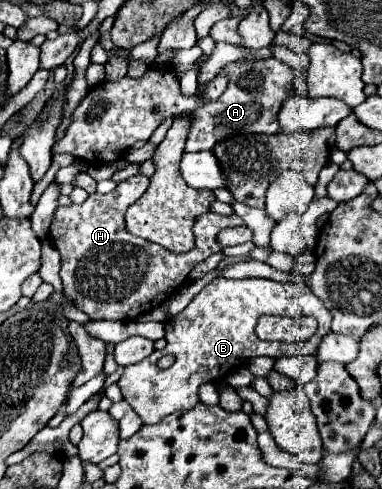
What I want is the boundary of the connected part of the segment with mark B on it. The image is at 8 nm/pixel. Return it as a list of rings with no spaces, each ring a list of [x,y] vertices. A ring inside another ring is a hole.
[[[216,277],[212,279],[192,301],[190,305],[178,313],[176,317],[168,319],[166,325],[166,341],[168,345],[162,350],[155,350],[142,363],[128,365],[118,379],[118,385],[122,389],[122,397],[132,405],[132,409],[142,417],[144,423],[158,423],[166,415],[182,409],[192,409],[200,399],[198,399],[198,387],[200,383],[216,383],[224,379],[232,369],[242,365],[246,359],[254,355],[268,355],[268,357],[292,357],[292,355],[312,355],[318,341],[322,339],[324,333],[330,331],[330,311],[318,301],[314,293],[300,281],[300,283],[278,283],[270,279],[226,279],[226,277]],[[272,313],[272,315],[312,315],[318,319],[318,331],[312,335],[306,343],[284,343],[284,341],[262,341],[254,333],[254,325],[258,315]],[[172,354],[176,357],[174,365],[168,369],[160,369],[158,360],[166,355]]]

